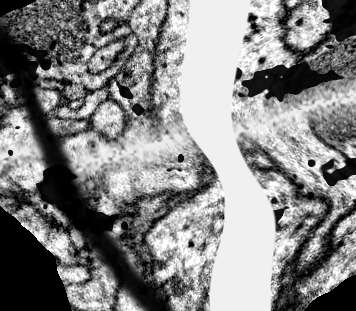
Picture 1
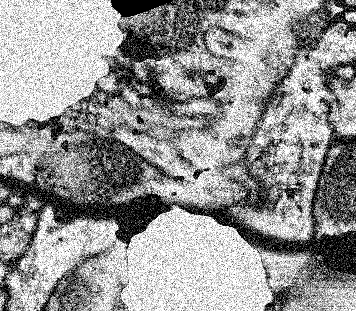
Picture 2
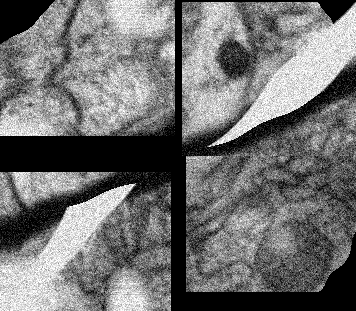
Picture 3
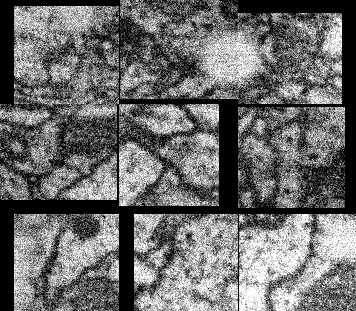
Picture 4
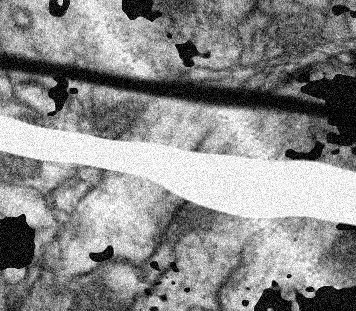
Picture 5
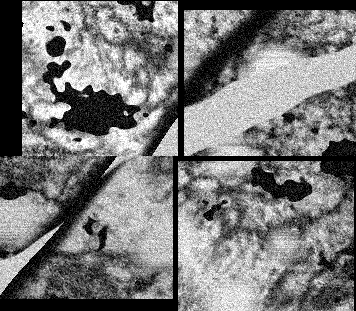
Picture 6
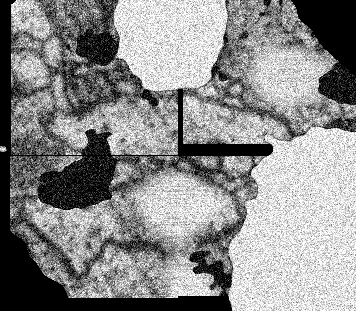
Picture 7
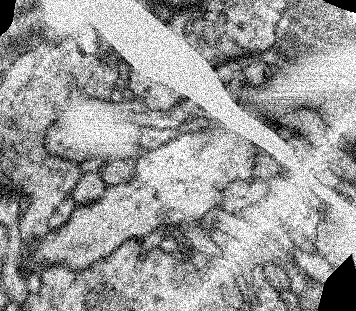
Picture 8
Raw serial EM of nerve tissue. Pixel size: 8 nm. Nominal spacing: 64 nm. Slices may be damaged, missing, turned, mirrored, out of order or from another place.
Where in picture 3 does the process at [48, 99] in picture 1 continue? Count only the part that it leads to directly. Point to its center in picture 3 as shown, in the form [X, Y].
[308, 163]

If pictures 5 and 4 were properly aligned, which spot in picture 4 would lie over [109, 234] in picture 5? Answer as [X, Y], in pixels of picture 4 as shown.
[113, 231]

